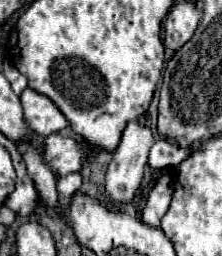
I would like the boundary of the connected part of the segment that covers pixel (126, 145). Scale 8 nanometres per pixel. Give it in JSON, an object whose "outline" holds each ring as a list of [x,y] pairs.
{"outline":[[[133,121],[123,131],[121,143],[113,153],[113,161],[105,177],[105,193],[111,201],[131,203],[141,181],[143,169],[147,165],[147,155],[153,145],[153,135],[149,121]]]}

